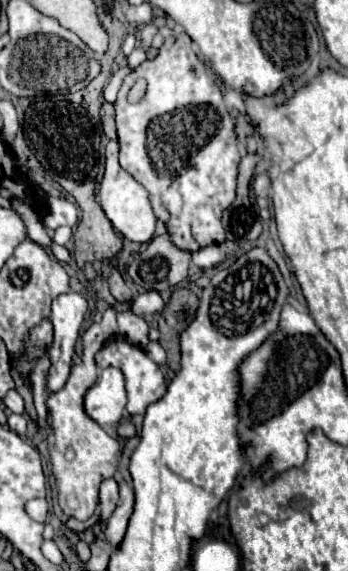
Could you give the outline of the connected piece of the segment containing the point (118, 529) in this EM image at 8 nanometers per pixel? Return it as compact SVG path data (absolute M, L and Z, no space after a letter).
M118 477L116 481L118 481L118 487L120 487L120 501L118 501L116 511L108 519L108 525L106 525L106 539L112 543L112 547L120 545L120 541L122 541L124 533L126 533L128 519L132 515L132 507L134 507L132 487L122 477Z

